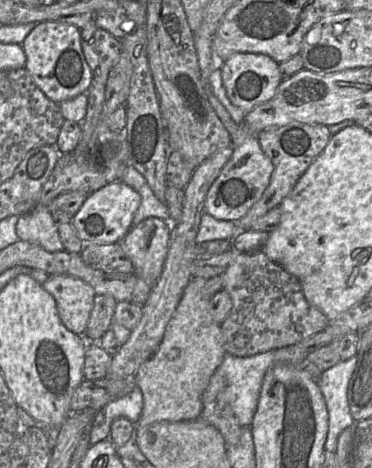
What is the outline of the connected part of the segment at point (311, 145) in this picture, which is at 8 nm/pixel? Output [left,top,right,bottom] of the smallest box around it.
[237,122,331,233]

